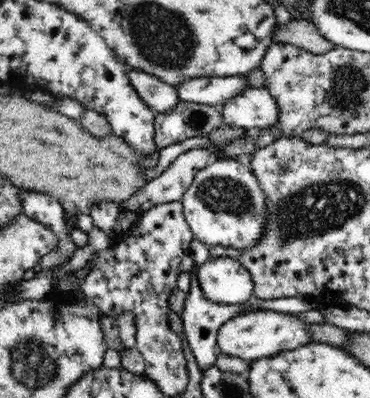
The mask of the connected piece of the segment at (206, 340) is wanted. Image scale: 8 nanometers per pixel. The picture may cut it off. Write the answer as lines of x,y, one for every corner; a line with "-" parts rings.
193,267
192,270
190,270
190,290
186,293
181,319
183,320
183,334
186,336
186,342
188,342
190,350
192,350
192,356
194,356
194,360
196,360
196,366
200,369
202,376
211,368
216,367
216,358
218,358
219,354
217,348
217,332
220,326
227,320
252,310
291,314
312,310
312,306
310,306
308,300
301,298
264,299
258,298
254,294
252,294
250,298
246,298
244,302
236,302
236,304
233,305
228,302
218,302
206,296
197,273
197,267

